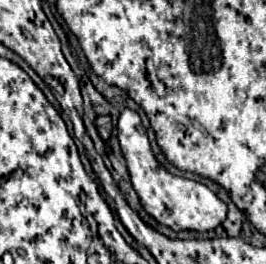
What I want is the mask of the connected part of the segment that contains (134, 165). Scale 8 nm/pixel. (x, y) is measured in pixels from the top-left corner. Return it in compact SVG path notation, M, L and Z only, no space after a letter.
M124 109L118 119L118 141L128 163L132 185L144 205L144 209L162 225L174 231L210 231L216 229L228 215L228 205L206 185L168 173L154 157L146 133L140 129L140 115L132 109Z

